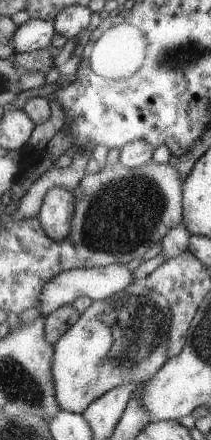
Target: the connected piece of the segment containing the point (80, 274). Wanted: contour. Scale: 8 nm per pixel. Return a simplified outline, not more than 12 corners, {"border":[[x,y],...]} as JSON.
{"border":[[126,265],[64,270],[40,292],[45,317],[79,296],[110,298],[133,282]]}

